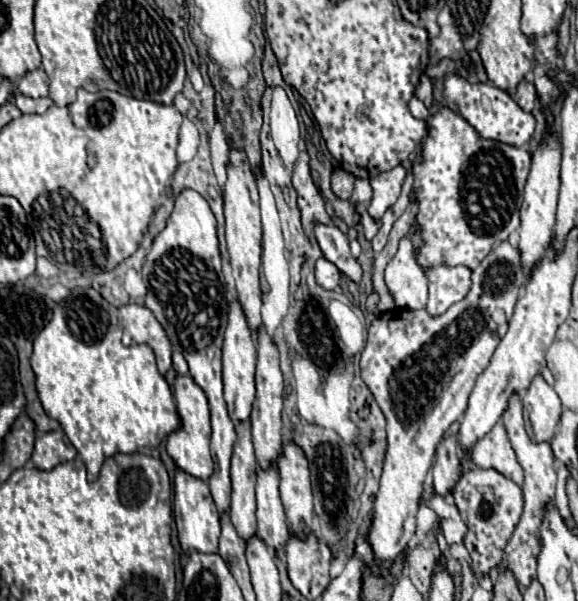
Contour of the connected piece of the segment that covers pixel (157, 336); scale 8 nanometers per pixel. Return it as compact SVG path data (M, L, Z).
M125 304L119 308L119 324L123 328L122 342L126 346L147 344L157 356L159 372L165 374L171 368L171 342L167 340L155 314L139 304Z

